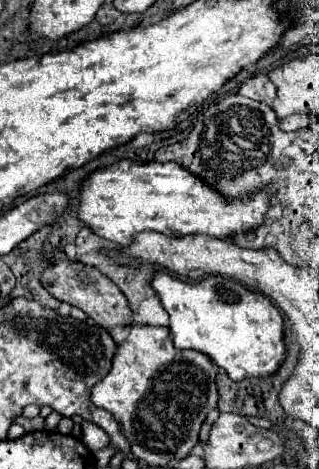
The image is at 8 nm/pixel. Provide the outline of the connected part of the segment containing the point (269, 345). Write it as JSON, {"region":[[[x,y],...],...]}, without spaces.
{"region":[[[157,273],[151,285],[169,313],[169,331],[177,349],[193,349],[207,355],[233,381],[269,377],[283,365],[287,357],[283,317],[265,295],[219,275],[211,275],[201,283],[183,283],[169,273]]]}

